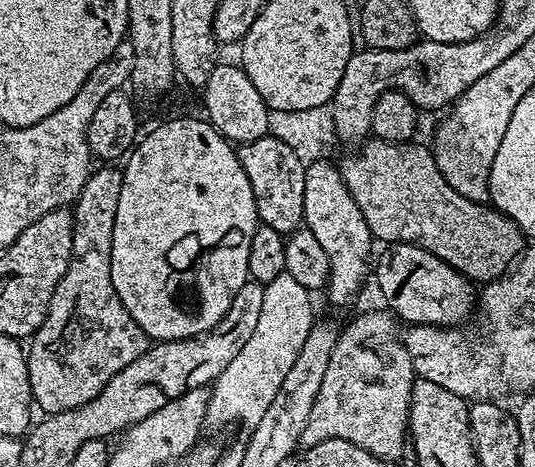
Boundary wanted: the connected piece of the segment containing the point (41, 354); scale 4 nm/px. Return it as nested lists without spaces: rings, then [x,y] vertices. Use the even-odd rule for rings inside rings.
[[[100,166],[88,173],[86,186],[82,186],[74,201],[74,223],[72,225],[72,261],[68,263],[66,274],[58,282],[54,296],[42,326],[31,337],[26,348],[28,369],[30,370],[30,390],[32,399],[41,413],[65,412],[80,408],[90,402],[108,385],[110,378],[118,370],[126,370],[141,354],[147,352],[150,341],[144,331],[134,322],[134,318],[122,306],[118,290],[114,290],[112,277],[112,235],[114,234],[114,214],[118,214],[118,194],[122,194],[123,171],[116,166]]]

